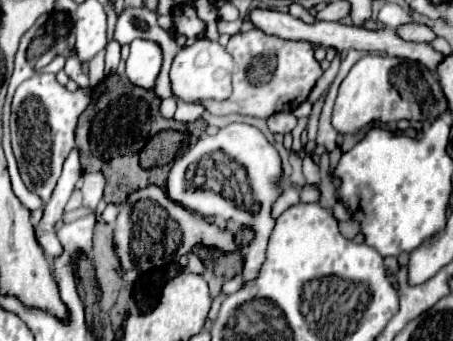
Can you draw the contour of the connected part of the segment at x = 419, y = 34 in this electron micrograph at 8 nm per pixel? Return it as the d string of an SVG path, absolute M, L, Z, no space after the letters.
M413 23L413 25L403 25L401 29L397 29L397 35L405 41L415 41L415 43L431 43L437 35L421 23Z

